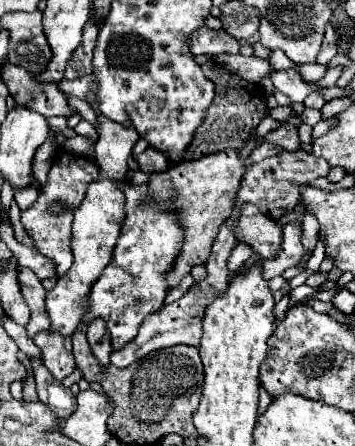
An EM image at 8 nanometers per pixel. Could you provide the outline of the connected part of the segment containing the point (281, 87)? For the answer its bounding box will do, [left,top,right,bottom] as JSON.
[271,70,319,104]

